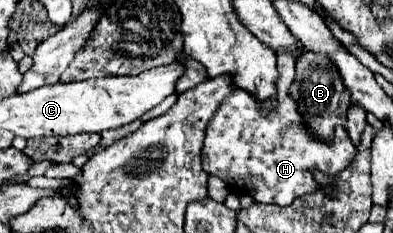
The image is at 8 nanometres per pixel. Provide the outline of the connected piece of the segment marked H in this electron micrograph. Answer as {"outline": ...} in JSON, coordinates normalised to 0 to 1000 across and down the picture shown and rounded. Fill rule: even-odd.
{"outline":[[[702,223],[707,240],[707,464],[682,498],[667,489],[667,438],[626,386],[595,386],[565,429],[534,541],[524,541],[524,592],[514,635],[514,721],[565,764],[595,815],[641,841],[651,867],[738,884],[753,850],[809,815],[794,764],[794,721],[830,747],[865,747],[901,678],[906,635],[891,609],[875,549],[855,549],[845,609],[804,601],[774,541],[768,498],[753,472],[753,438],[738,421],[733,378],[753,326],[748,232]]]}

